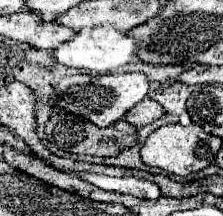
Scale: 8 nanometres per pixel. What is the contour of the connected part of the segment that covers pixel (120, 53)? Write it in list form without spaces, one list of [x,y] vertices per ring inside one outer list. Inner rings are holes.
[[[101,25],[101,27],[91,27],[91,29],[79,29],[73,39],[51,49],[51,55],[55,61],[59,61],[65,67],[87,69],[87,71],[103,75],[135,59],[135,49],[137,49],[135,41],[131,41],[131,37],[127,37],[125,31],[111,29],[111,25]]]

